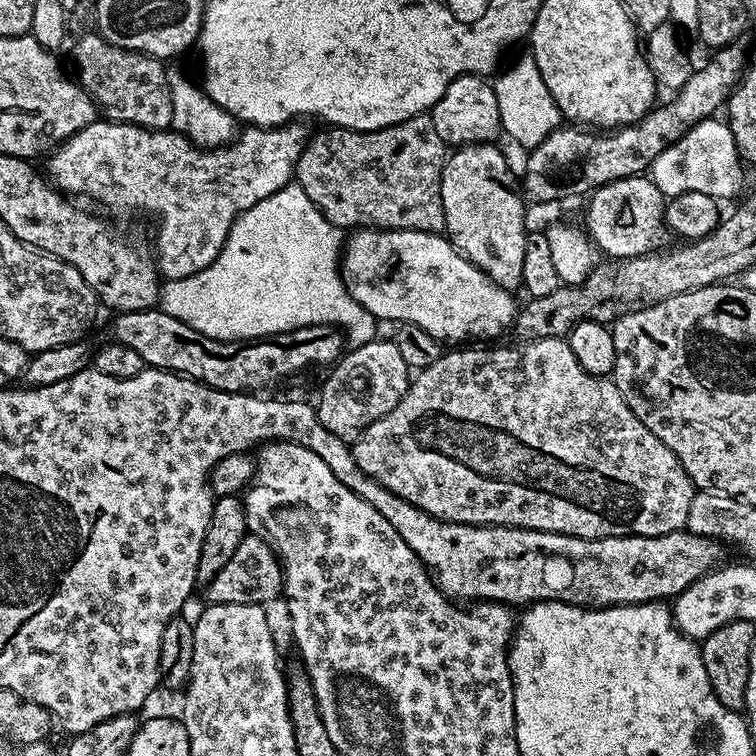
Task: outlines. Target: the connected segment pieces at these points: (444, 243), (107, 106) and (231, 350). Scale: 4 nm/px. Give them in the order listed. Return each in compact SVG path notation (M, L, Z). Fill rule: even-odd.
M362 228L351 233L352 236L347 237L346 243L342 248L342 275L344 284L348 287L348 292L358 301L366 310L370 310L370 314L375 316L377 321L396 320L400 324L413 324L421 328L426 334L430 334L435 340L447 342L453 340L453 345L460 346L465 342L492 342L495 336L500 336L504 332L504 328L511 329L513 327L516 313L518 311L518 303L511 291L496 283L488 277L474 262L470 262L459 252L453 245L447 235L437 234L434 232L419 232L418 230L398 230L397 228Z
M98 34L84 36L72 48L72 60L76 63L75 79L81 88L96 101L99 111L107 119L119 120L121 124L136 124L140 128L164 130L172 122L172 99L168 85L168 68L157 57L141 52L131 52L108 44Z
M159 307L138 310L137 312L122 312L115 317L112 332L115 343L134 350L150 368L163 368L169 372L179 372L194 380L201 380L223 392L248 392L249 390L264 390L268 380L284 380L295 372L304 372L315 364L331 366L344 355L346 351L346 337L333 324L319 324L318 326L302 326L289 332L279 332L273 336L265 336L258 340L215 340L206 338L206 334L198 334L186 322L178 322L170 314L166 314Z

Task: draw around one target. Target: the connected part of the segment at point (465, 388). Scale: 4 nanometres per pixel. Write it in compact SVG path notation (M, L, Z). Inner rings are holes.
M542 338L541 340L533 340L531 342L520 342L517 343L517 345L517 348L460 346L452 350L456 352L445 351L438 358L438 362L419 369L419 371L411 377L408 392L402 398L402 402L398 402L398 406L394 406L394 410L390 410L390 414L378 418L378 422L371 424L371 426L365 430L363 436L351 445L352 453L360 469L366 474L370 474L370 478L374 478L382 486L386 486L386 490L398 494L398 498L406 498L406 502L410 502L414 506L426 510L426 514L430 514L439 520L449 520L455 524L479 524L481 526L499 526L502 528L533 528L535 532L557 532L563 536L577 536L578 538L586 538L587 540L601 540L607 536L657 536L658 534L670 534L671 532L681 531L681 529L687 525L688 515L690 514L690 502L694 502L698 489L696 485L693 484L692 479L686 474L682 462L678 462L678 458L675 454L658 438L654 438L654 434L650 434L650 430L646 430L646 426L642 426L642 422L639 418L632 413L630 406L626 406L622 394L616 389L616 385L612 383L611 379L595 376L586 370L582 370L578 358L574 354L574 350L570 350L567 339Z

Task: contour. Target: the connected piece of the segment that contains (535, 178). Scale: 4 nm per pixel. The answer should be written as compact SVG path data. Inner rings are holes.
M744 42L717 48L709 56L712 57L693 71L686 86L678 89L669 104L661 103L653 107L637 124L611 130L593 130L588 126L559 126L553 129L540 145L527 153L524 176L522 172L523 195L531 203L533 200L536 204L552 204L567 196L580 196L583 192L591 194L622 178L647 173L666 144L674 143L698 122L715 117L719 113L716 111L727 105L729 96L743 80L750 63Z

